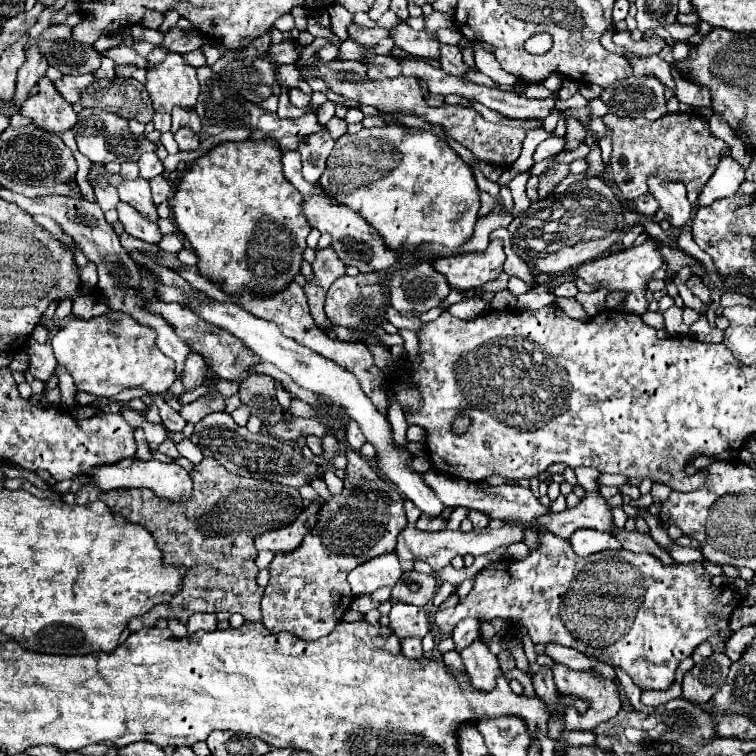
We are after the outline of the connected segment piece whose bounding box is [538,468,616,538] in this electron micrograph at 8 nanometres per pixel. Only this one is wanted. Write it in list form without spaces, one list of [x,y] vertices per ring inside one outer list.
[[[576,468],[578,482],[586,482],[586,496],[578,506],[566,508],[560,514],[548,514],[538,520],[538,528],[550,530],[560,538],[570,538],[580,528],[594,528],[600,532],[614,532],[616,524],[612,518],[612,508],[598,490],[600,472],[592,468]]]

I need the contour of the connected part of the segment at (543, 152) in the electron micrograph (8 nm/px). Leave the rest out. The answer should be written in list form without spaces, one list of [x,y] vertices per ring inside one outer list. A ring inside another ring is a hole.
[[[551,137],[542,141],[533,155],[535,162],[542,161],[564,150],[565,140],[563,137]]]

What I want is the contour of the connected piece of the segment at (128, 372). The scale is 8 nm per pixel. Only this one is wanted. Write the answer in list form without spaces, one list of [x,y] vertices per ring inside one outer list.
[[[110,310],[90,320],[72,318],[52,338],[56,360],[74,378],[78,390],[94,396],[112,398],[126,388],[142,388],[146,392],[166,392],[176,380],[174,360],[162,354],[154,344],[156,332],[138,324],[124,312]]]

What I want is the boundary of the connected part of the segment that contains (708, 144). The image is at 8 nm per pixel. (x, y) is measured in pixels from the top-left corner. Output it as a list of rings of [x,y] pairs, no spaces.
[[[606,114],[604,124],[612,128],[612,176],[626,200],[634,200],[648,192],[648,178],[660,178],[664,182],[682,182],[693,206],[697,206],[702,186],[714,174],[718,160],[728,154],[728,146],[710,134],[708,122],[696,114],[666,114],[654,122],[644,118],[620,118]]]

